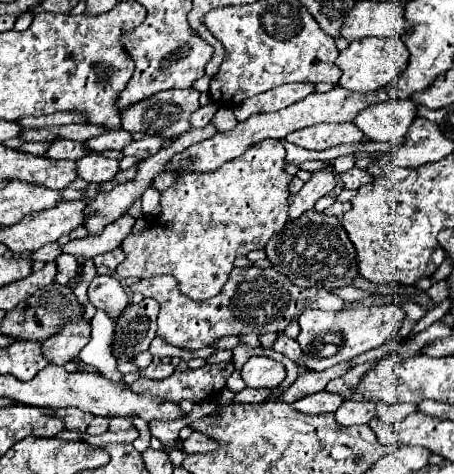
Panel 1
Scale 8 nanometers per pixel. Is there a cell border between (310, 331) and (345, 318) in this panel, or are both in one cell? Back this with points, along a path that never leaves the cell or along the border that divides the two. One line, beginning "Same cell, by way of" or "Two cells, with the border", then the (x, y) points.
Same cell, by way of (327, 324)

